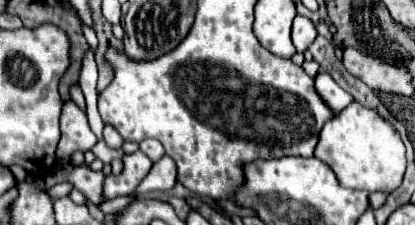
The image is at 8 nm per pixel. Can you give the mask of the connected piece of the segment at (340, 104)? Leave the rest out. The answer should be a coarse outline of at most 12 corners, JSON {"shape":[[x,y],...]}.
{"shape":[[329,73],[315,77],[315,91],[339,115],[353,97]]}

